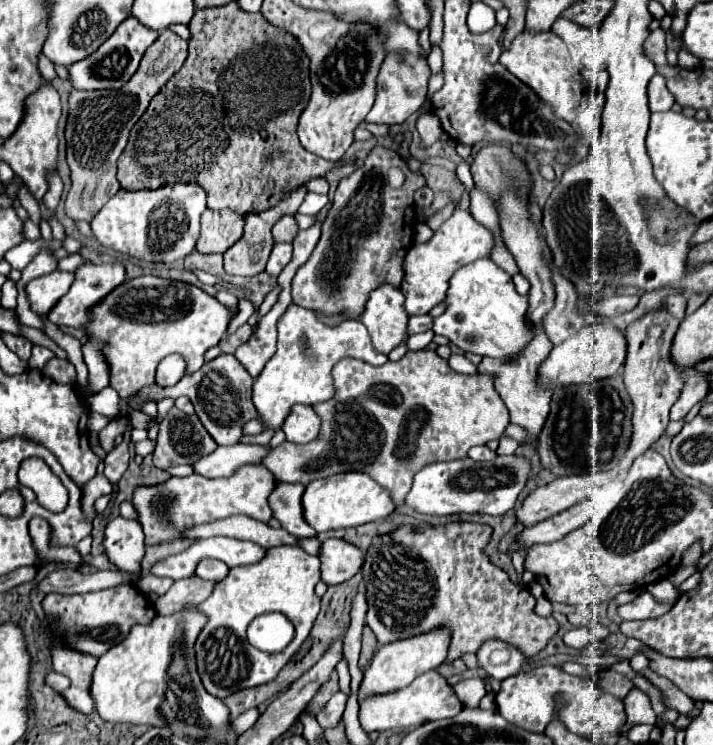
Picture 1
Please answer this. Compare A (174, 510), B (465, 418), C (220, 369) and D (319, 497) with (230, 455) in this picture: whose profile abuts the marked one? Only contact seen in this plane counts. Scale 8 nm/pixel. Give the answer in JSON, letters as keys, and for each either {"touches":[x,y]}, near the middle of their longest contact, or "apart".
{"A":{"touches":[227,476]},"B":{"touches":[265,455]},"C":{"touches":[229,444]},"D":"apart"}

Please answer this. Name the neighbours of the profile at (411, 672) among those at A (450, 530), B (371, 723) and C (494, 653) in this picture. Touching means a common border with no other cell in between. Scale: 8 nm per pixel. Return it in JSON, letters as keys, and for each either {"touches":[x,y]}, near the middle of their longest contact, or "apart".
{"A":{"touches":[422,633]},"B":{"touches":[398,689]},"C":"apart"}

